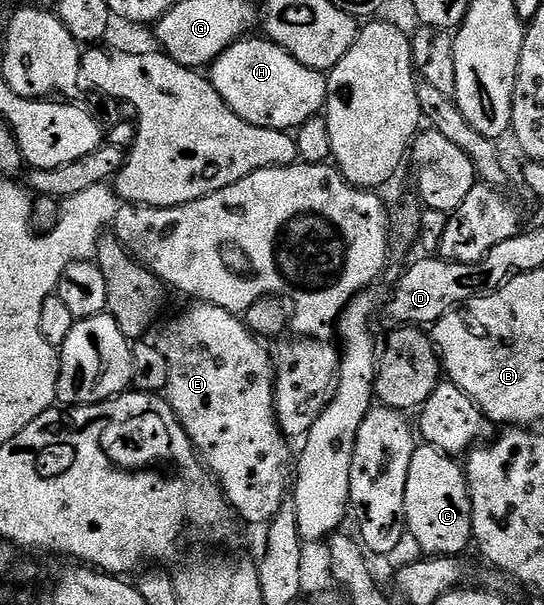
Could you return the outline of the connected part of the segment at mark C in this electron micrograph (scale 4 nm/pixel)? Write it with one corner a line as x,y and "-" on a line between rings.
422,443
411,458
411,470
407,470
405,526
411,540
413,536
429,558
461,556
464,548
474,543
469,483
465,480
464,467
453,460
456,459
450,453

